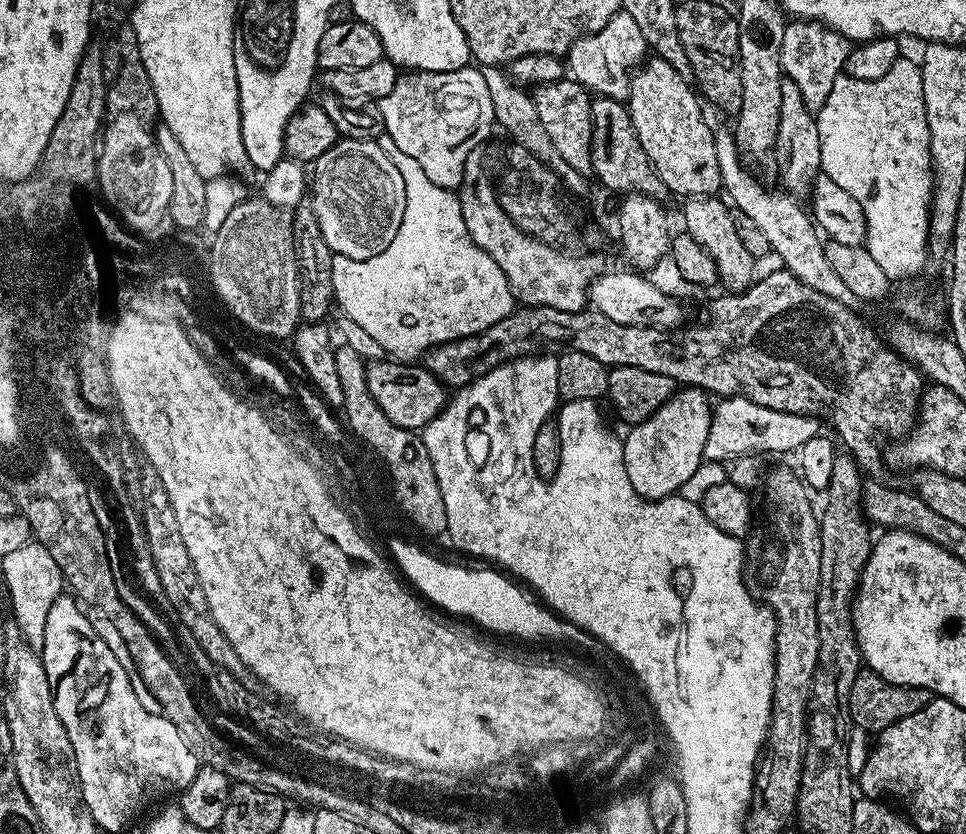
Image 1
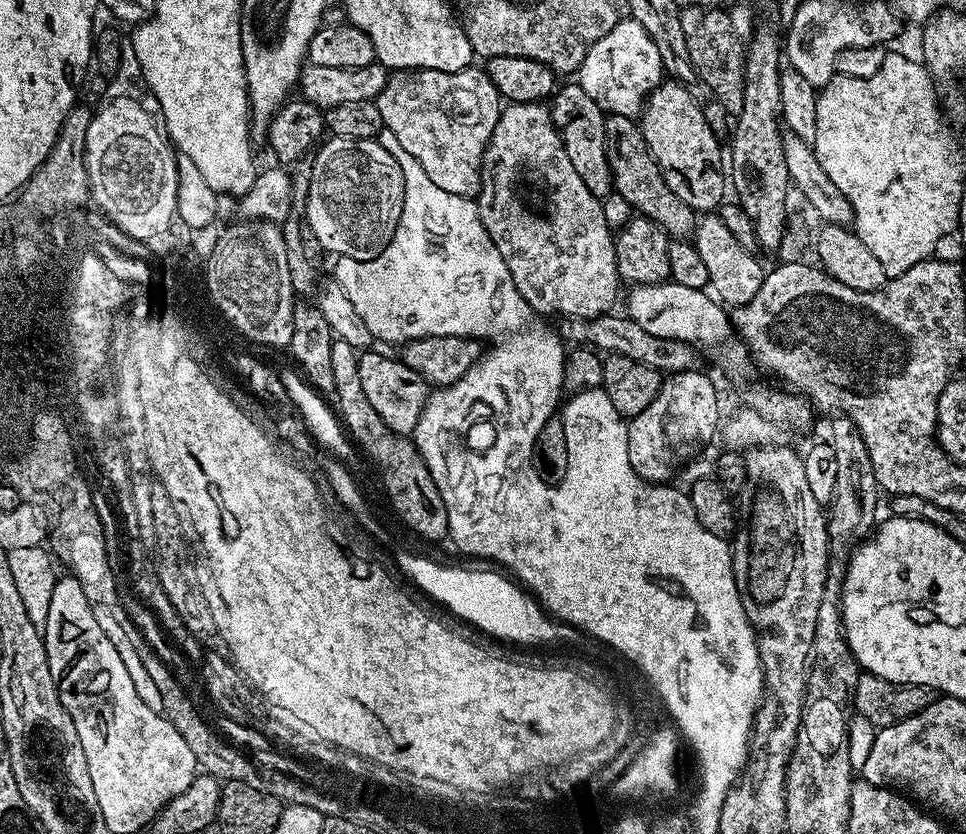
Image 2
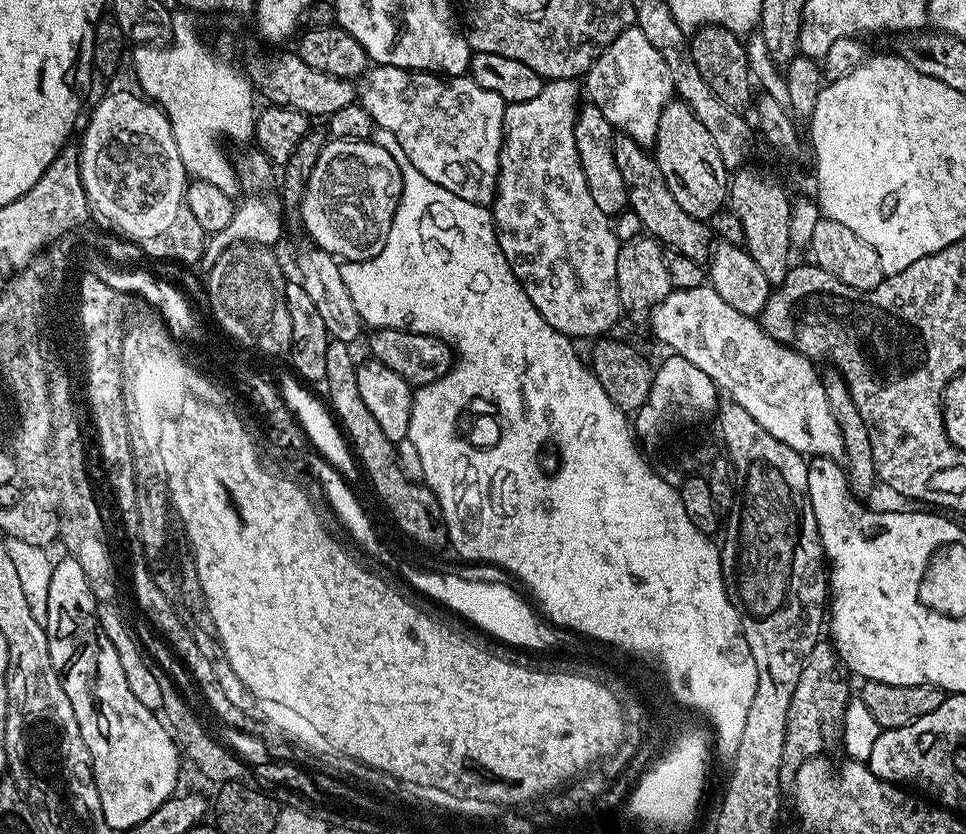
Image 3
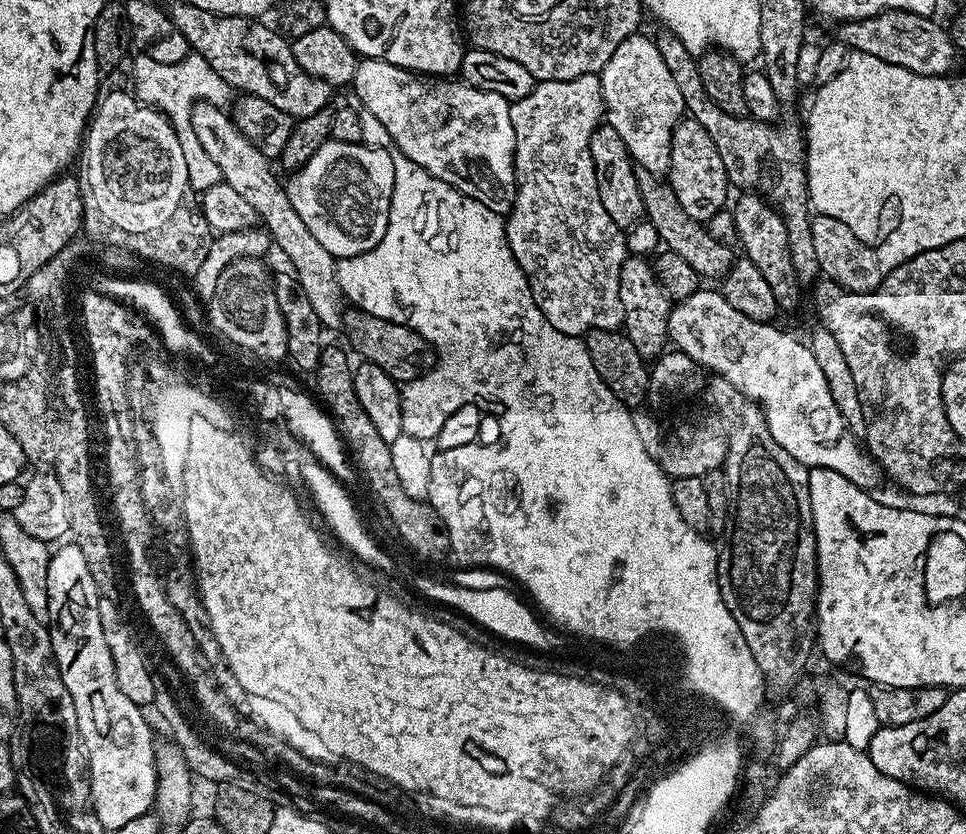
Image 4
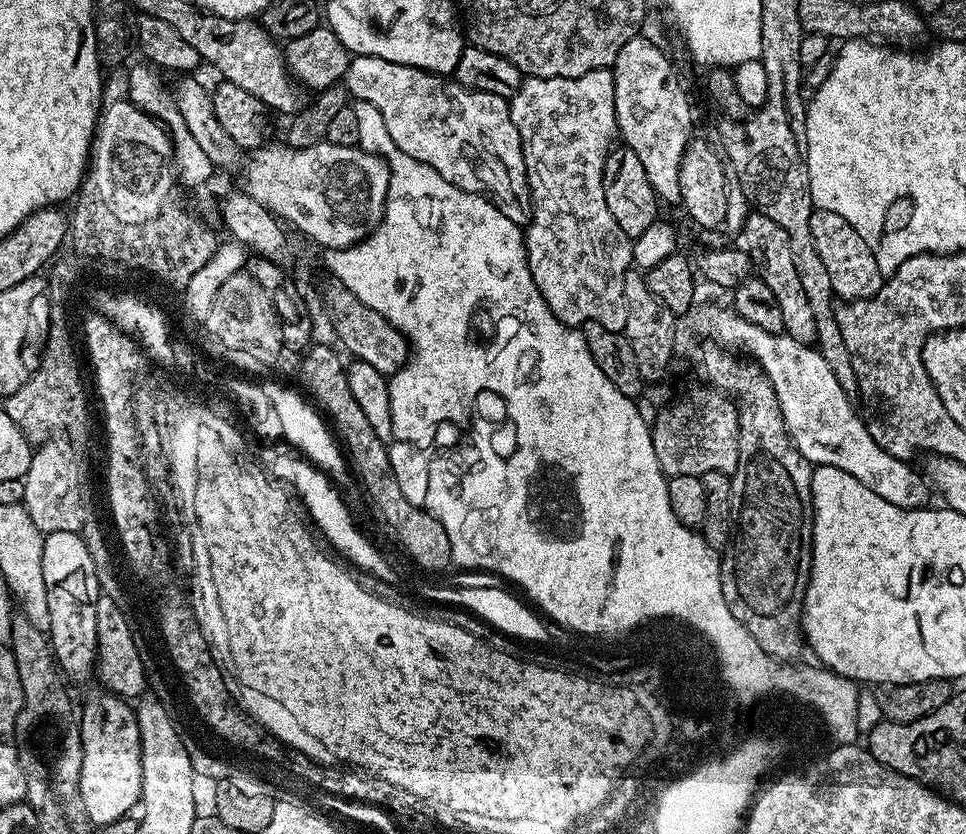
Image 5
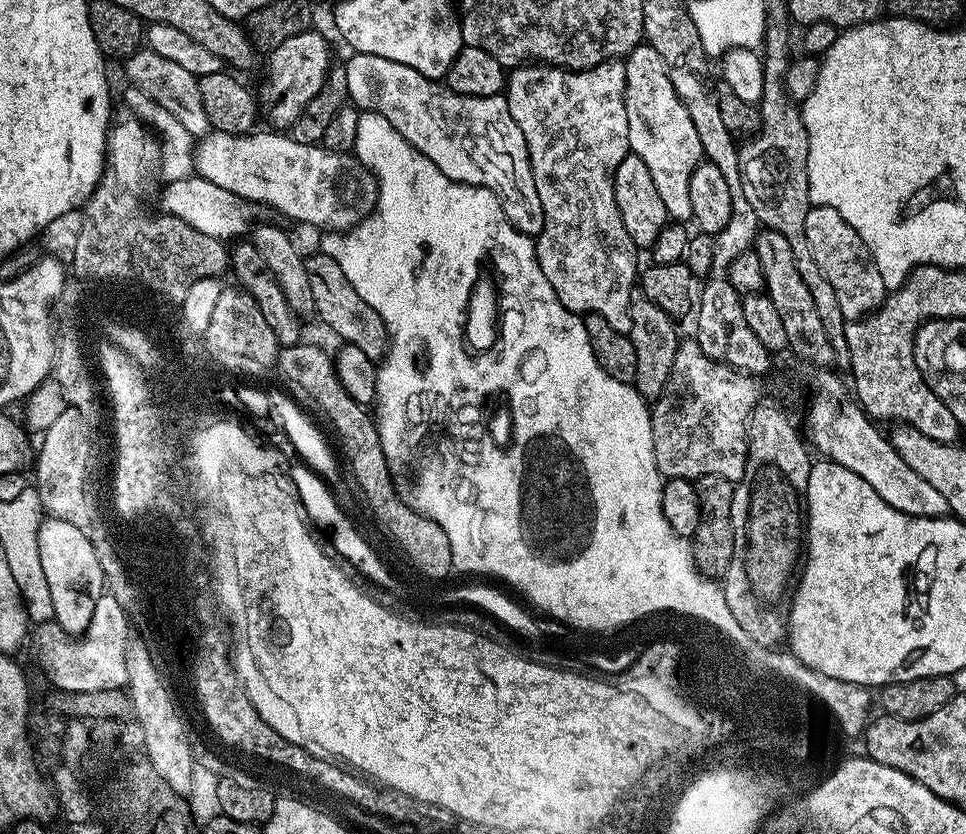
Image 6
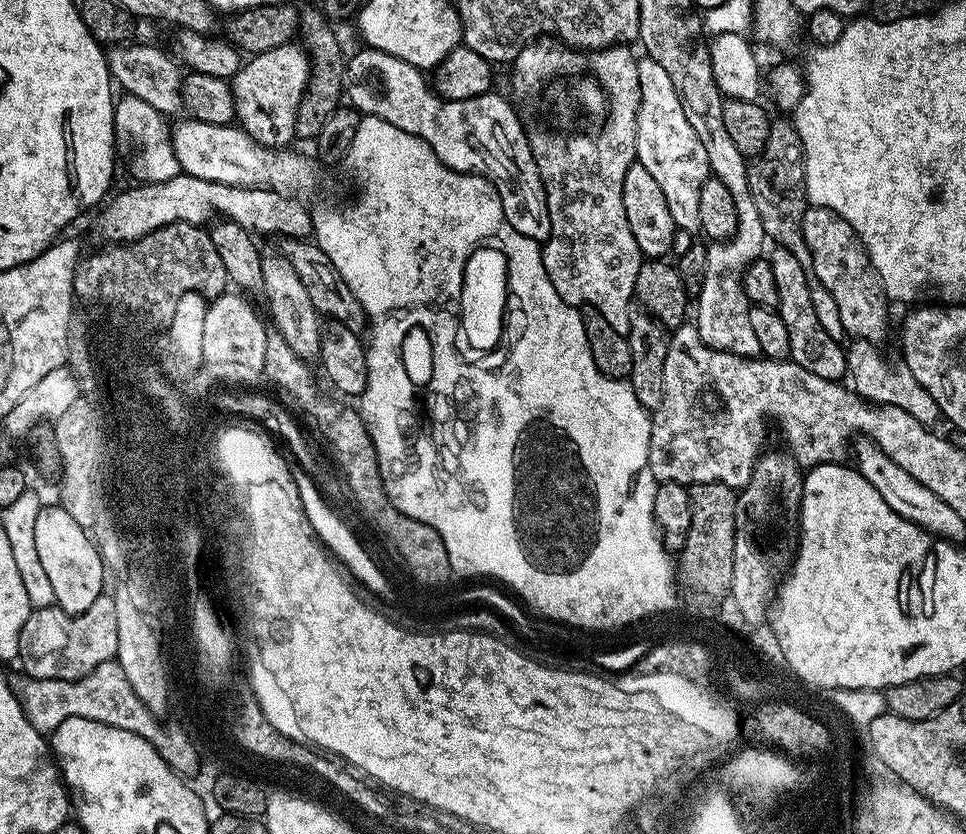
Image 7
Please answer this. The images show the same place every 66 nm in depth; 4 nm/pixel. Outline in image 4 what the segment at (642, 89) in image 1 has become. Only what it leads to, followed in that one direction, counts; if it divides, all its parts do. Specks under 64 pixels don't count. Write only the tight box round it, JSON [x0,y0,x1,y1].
[666,119,730,222]

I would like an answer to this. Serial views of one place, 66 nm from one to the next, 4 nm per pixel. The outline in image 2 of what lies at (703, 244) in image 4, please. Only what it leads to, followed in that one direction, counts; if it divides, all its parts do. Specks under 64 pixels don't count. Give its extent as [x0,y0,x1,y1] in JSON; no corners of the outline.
[605,115,697,238]

